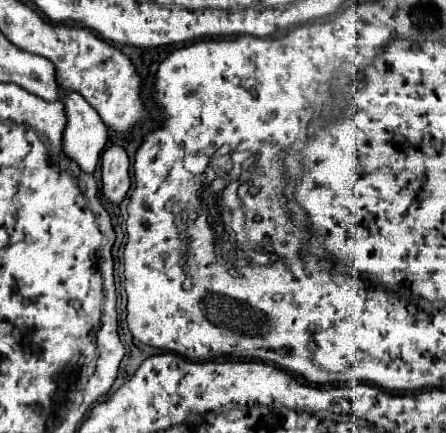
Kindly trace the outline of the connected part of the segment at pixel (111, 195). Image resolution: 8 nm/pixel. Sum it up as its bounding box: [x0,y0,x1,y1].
[102,146,130,204]

